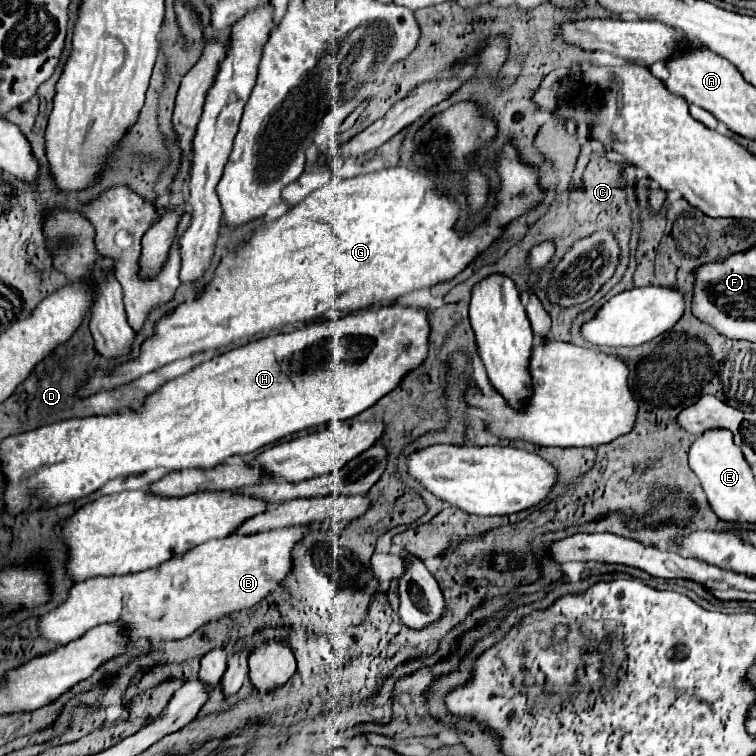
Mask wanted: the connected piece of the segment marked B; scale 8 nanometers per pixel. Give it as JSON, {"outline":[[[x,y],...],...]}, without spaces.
{"outline":[[[326,520],[308,526],[276,528],[248,536],[232,534],[222,540],[210,540],[204,546],[186,552],[184,556],[176,556],[160,564],[158,568],[124,576],[96,576],[78,582],[62,606],[38,620],[40,634],[52,642],[68,644],[68,640],[84,636],[90,628],[124,620],[132,632],[140,632],[144,638],[186,638],[204,624],[218,622],[220,618],[226,618],[234,612],[258,606],[268,594],[278,590],[292,570],[294,546],[308,532],[330,528],[338,532],[346,526],[348,520]]]}

